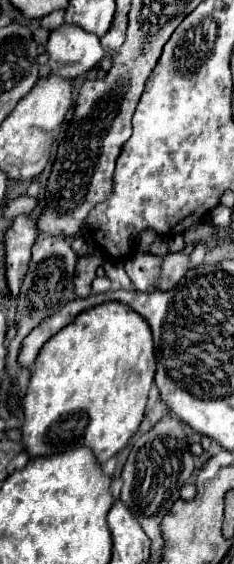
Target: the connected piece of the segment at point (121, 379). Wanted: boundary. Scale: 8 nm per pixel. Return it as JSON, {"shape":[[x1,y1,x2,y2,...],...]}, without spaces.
{"shape":[[112,300,84,310,74,322,70,322,42,346,30,372,30,384,24,398,26,420,22,426,22,442,26,452,32,456,48,456,76,446,88,446,100,464,104,464,118,450,122,450,130,436,138,430,144,418,148,390,154,384,154,370,156,360,152,332,148,322,144,322,138,312,124,302]]}

